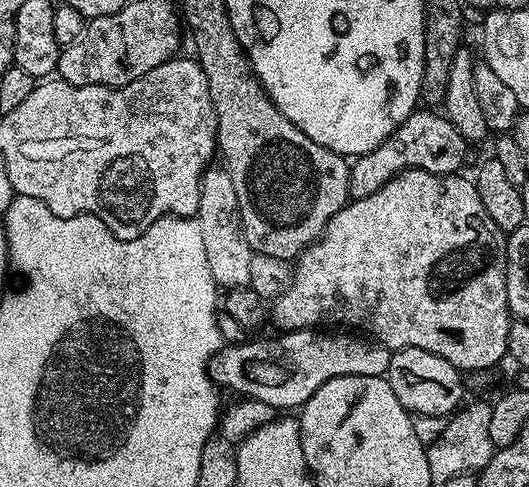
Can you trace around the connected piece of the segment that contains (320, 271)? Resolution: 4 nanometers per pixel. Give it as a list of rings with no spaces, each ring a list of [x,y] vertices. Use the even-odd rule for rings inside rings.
[[[423,169],[401,171],[383,189],[371,193],[371,197],[350,199],[339,213],[335,213],[327,221],[325,232],[320,239],[302,251],[295,260],[293,279],[289,288],[279,298],[271,303],[271,323],[282,332],[307,331],[321,329],[324,323],[334,323],[337,329],[357,329],[353,327],[366,327],[373,331],[372,338],[390,352],[402,351],[405,347],[427,349],[427,353],[435,353],[443,357],[443,361],[451,361],[458,371],[462,373],[485,373],[502,358],[506,358],[509,350],[509,325],[511,322],[511,301],[507,297],[507,249],[503,245],[502,232],[497,230],[495,221],[487,217],[487,209],[483,209],[483,201],[479,201],[477,184],[472,178],[464,179],[464,174],[436,175],[427,173]]]

